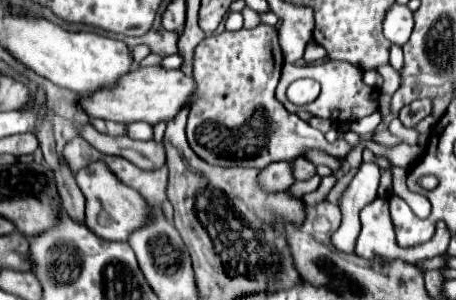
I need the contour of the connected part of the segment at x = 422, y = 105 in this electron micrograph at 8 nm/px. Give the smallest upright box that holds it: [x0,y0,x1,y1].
[399,99,431,127]

